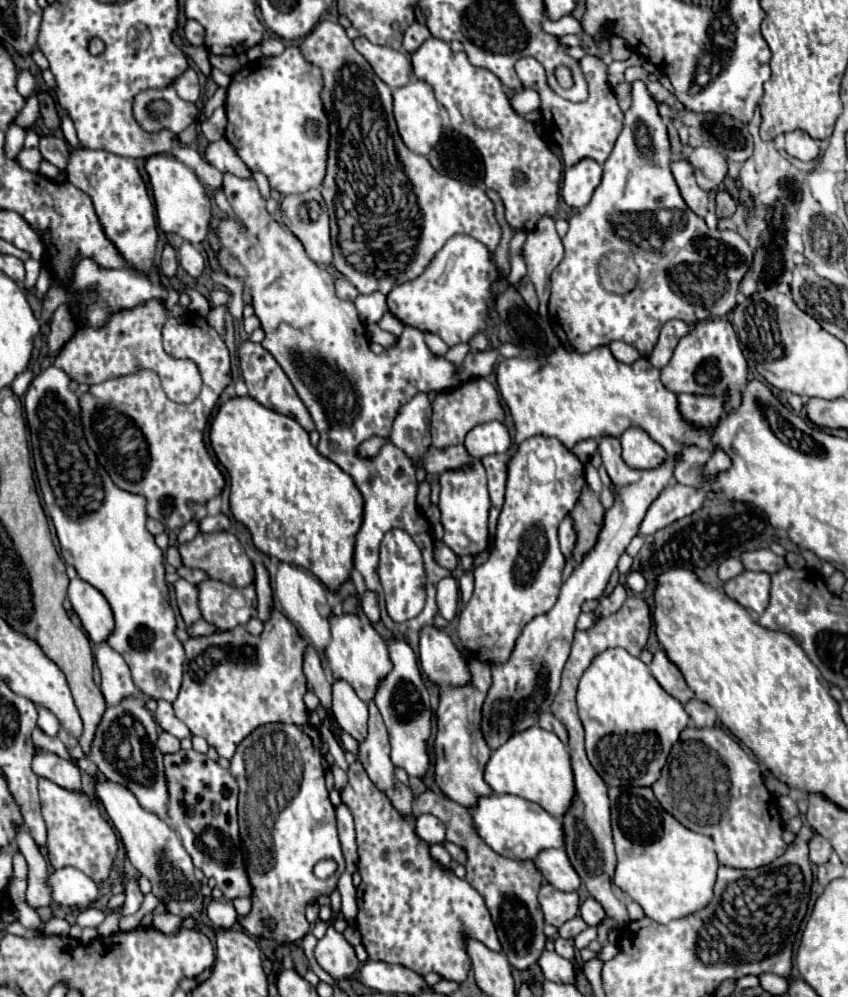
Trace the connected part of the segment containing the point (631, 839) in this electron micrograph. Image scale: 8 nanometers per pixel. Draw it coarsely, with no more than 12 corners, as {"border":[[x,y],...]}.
{"border":[[609,788],[615,884],[661,924],[705,908],[717,856],[651,788]]}

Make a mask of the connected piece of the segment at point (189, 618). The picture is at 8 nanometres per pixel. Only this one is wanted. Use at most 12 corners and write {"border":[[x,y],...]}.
{"border":[[175,582],[175,598],[187,626],[199,620],[195,584]]}

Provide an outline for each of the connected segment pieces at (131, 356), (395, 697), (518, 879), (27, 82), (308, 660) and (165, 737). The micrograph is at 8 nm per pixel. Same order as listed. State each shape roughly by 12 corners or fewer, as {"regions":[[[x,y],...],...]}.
{"regions":[[[147,302],[81,324],[55,366],[99,384],[155,370],[165,394],[191,404],[201,390],[193,360],[163,350],[169,312]],[[387,640],[393,668],[373,702],[389,730],[393,764],[429,768],[429,692],[417,656]],[[431,790],[437,816],[467,852],[465,880],[485,898],[503,954],[523,970],[545,948],[533,860],[503,858],[469,810]],[[27,70],[17,78],[23,98],[35,94],[35,78]],[[307,646],[303,672],[329,718],[331,682],[325,678],[319,656]],[[161,732],[157,746],[161,752],[177,752],[179,740],[169,732]]]}

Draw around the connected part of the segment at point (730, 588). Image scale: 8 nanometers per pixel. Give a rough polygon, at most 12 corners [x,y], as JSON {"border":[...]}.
{"border":[[741,572],[723,592],[759,616],[769,602],[771,576]]}

